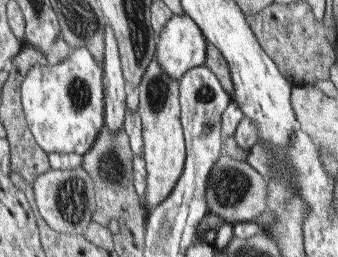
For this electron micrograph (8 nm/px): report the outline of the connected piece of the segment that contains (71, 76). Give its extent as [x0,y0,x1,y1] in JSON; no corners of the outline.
[21,48,104,155]

